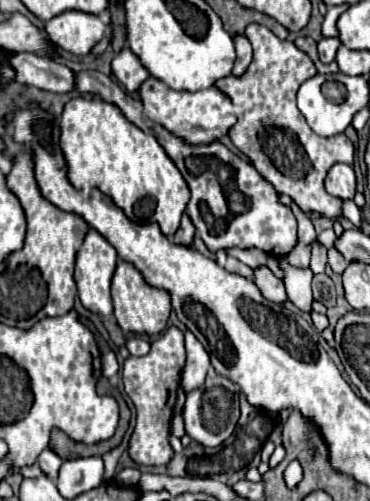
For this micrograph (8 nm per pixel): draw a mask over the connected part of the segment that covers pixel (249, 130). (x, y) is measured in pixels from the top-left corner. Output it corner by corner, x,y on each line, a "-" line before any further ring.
250,24
244,34
254,48
250,68
240,78
226,76
216,82
216,88
236,106
238,122
228,132
230,140
280,194
288,194
306,214
318,212
322,218
342,218
342,200
326,192
324,178
336,162
352,164
354,146
346,134
320,138
310,130
306,118
296,108
300,84
318,74
314,62
306,52
298,50
294,42
280,40
262,24

